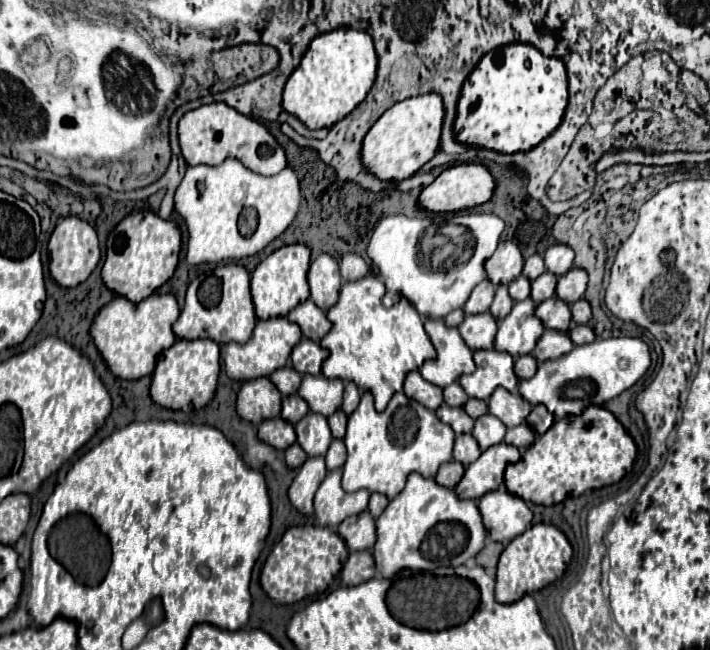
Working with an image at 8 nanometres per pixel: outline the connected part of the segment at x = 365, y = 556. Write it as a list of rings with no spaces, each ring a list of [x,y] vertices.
[[[369,550],[363,552],[351,552],[347,562],[343,564],[341,578],[347,586],[357,586],[365,580],[371,580],[375,576],[375,564],[373,554]]]

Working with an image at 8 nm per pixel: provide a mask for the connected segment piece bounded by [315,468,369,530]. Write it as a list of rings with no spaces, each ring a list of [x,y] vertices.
[[[337,468],[337,472],[327,474],[327,478],[321,482],[315,494],[315,516],[321,526],[335,530],[337,524],[341,524],[341,520],[363,512],[367,508],[367,502],[367,490],[345,492],[341,488],[341,470]]]

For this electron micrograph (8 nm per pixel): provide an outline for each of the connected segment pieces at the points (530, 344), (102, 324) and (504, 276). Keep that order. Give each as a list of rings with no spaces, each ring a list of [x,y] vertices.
[[[523,300],[513,306],[511,314],[499,322],[495,350],[509,352],[513,358],[533,352],[539,336],[545,330],[541,320],[533,316],[533,308],[533,300]]]
[[[151,294],[139,304],[133,304],[123,296],[115,296],[95,314],[89,336],[93,338],[97,350],[115,376],[123,380],[139,380],[151,374],[155,370],[157,356],[173,346],[175,334],[171,326],[177,316],[179,306],[171,294]]]
[[[509,240],[499,242],[495,254],[485,264],[487,278],[495,286],[511,284],[521,274],[521,268],[523,268],[521,250],[513,242],[509,242]]]

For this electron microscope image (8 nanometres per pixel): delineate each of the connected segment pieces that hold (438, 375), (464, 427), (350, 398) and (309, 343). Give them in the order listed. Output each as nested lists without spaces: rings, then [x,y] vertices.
[[[425,320],[425,330],[437,350],[437,358],[427,360],[419,368],[427,382],[445,388],[453,384],[461,374],[473,372],[473,352],[461,340],[457,328],[447,328],[443,320]]]
[[[441,404],[435,412],[437,418],[449,424],[455,434],[467,434],[473,430],[473,418],[463,408],[449,408],[447,404]]]
[[[347,382],[347,384],[345,384],[345,394],[343,394],[343,406],[341,406],[341,410],[349,416],[349,414],[357,408],[359,398],[361,398],[359,388],[357,388],[353,382]]]
[[[303,338],[291,352],[291,364],[299,374],[311,374],[319,376],[321,374],[321,362],[327,358],[325,348],[315,344],[313,340]]]

